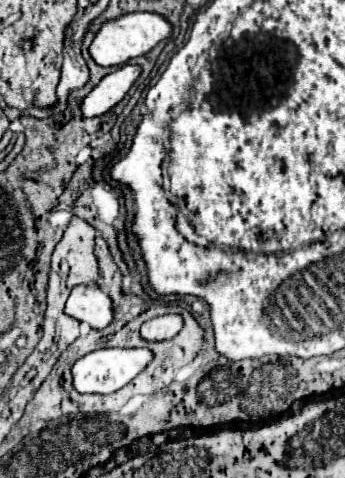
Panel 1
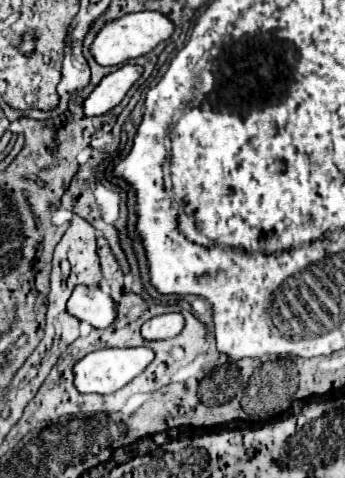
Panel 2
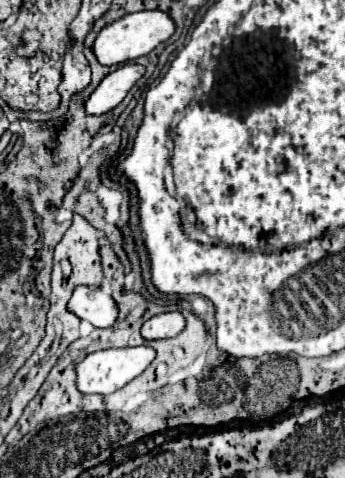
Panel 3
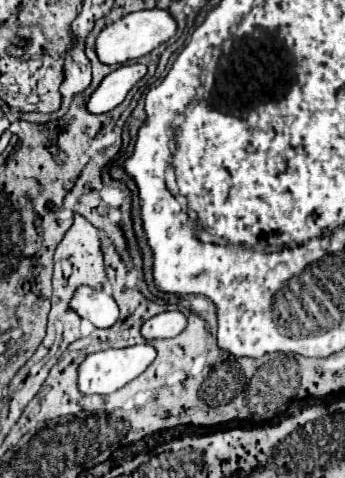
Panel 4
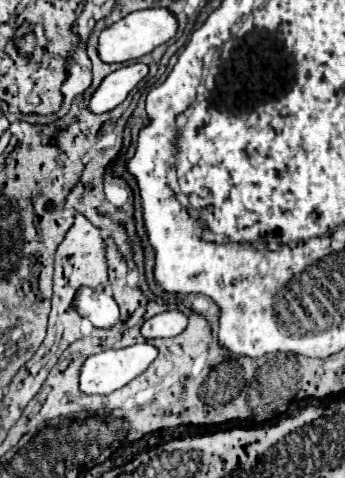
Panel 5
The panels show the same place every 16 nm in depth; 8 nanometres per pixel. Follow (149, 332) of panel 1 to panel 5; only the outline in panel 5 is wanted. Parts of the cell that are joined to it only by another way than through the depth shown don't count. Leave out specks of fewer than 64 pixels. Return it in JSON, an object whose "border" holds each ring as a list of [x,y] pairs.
{"border":[[[170,310],[152,316],[142,324],[142,336],[152,340],[152,338],[172,338],[178,336],[186,330],[188,326],[188,316],[182,314],[180,310]]]}

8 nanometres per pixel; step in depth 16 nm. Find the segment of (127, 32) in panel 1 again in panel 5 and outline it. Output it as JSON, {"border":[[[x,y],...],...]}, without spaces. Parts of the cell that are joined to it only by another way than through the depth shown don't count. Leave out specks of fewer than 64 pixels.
{"border":[[[148,8],[140,12],[132,12],[116,24],[102,30],[98,40],[98,54],[104,62],[128,62],[136,60],[144,54],[150,54],[156,46],[166,44],[178,30],[178,18],[168,8]]]}

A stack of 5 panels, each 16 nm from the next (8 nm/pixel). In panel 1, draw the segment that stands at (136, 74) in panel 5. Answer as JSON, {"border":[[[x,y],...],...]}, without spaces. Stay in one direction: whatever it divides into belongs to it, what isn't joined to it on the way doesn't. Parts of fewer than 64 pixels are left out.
{"border":[[[126,64],[116,72],[110,72],[108,76],[104,76],[100,84],[84,98],[82,114],[86,118],[92,118],[112,110],[126,96],[126,92],[132,88],[132,84],[138,80],[140,74],[142,74],[140,66]]]}

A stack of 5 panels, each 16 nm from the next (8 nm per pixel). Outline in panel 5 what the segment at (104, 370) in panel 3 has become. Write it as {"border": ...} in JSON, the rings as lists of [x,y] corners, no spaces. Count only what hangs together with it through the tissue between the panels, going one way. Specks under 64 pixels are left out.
{"border":[[[142,342],[142,344],[132,344],[126,348],[118,348],[118,350],[104,350],[100,354],[94,354],[90,358],[86,358],[82,372],[80,372],[80,390],[84,394],[110,394],[118,388],[122,388],[124,384],[128,384],[130,380],[134,380],[136,376],[140,376],[158,356],[158,348],[152,346],[150,342]]]}

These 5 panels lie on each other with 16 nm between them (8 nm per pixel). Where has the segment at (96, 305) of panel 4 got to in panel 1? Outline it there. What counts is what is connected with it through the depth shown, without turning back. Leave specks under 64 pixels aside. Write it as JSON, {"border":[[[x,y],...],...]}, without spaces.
{"border":[[[76,286],[66,302],[66,314],[92,328],[106,328],[114,320],[112,298],[98,286]]]}

